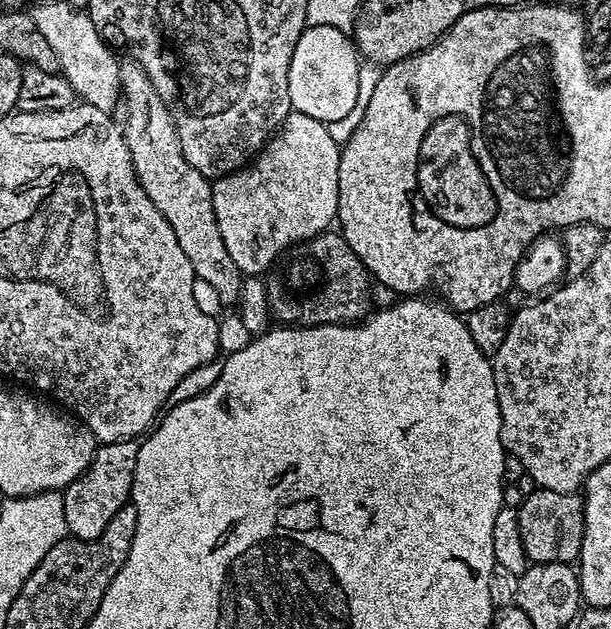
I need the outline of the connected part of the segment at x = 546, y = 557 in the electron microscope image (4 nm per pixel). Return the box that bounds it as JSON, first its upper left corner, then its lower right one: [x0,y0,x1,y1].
[518,487,583,564]

